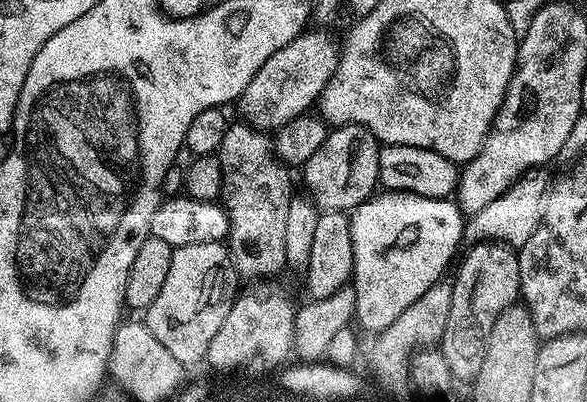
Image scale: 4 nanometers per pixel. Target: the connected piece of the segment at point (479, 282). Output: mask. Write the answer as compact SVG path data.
M478 242L468 247L465 259L452 279L453 295L447 328L439 349L454 379L473 380L483 365L488 336L501 313L518 301L521 292L517 250L500 242Z

